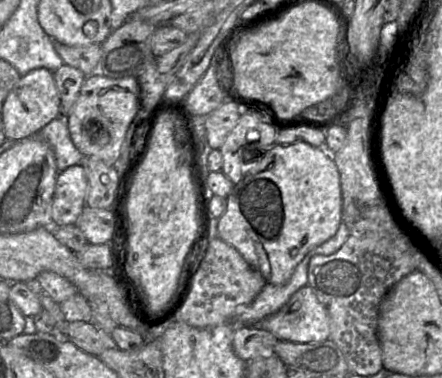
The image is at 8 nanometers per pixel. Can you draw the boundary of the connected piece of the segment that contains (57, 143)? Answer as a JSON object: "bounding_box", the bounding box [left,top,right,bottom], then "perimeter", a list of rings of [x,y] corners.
{"bounding_box":[33,116,84,172],"perimeter":[[[65,116],[56,117],[33,135],[40,136],[52,147],[59,172],[72,165],[82,164],[84,156],[71,140]]]}

